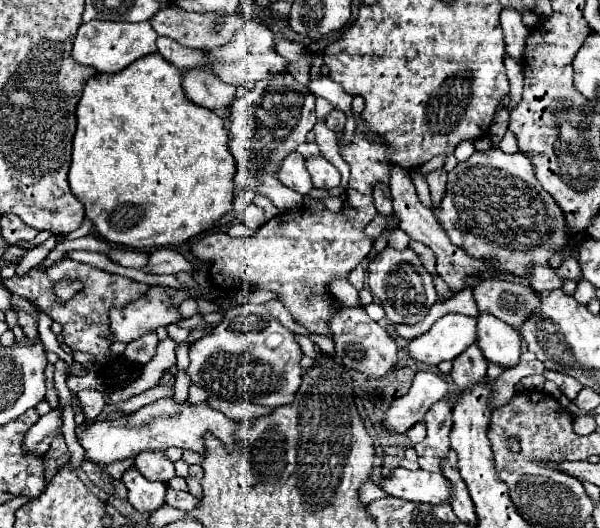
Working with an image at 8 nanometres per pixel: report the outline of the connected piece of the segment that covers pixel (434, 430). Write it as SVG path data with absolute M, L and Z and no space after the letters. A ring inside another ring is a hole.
M443 399L437 401L425 415L427 423L427 437L423 443L415 445L413 449L419 455L419 467L425 471L441 473L441 465L449 455L449 431L453 425L451 405Z

